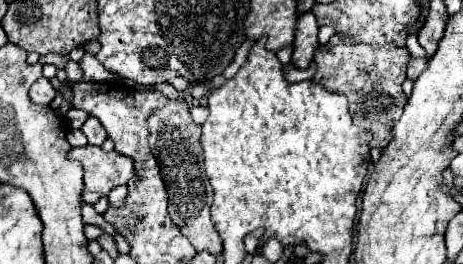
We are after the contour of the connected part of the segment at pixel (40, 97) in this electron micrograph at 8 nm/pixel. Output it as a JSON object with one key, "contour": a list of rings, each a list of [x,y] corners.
{"contour":[[[39,77],[39,79],[33,83],[33,87],[29,89],[29,97],[31,97],[31,101],[37,103],[37,105],[49,105],[55,95],[57,95],[57,91],[51,87],[49,79],[45,79],[45,77]]]}

